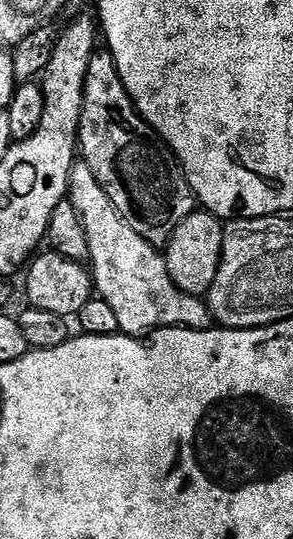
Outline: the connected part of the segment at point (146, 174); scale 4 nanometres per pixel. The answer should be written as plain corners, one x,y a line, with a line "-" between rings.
108,49
95,50
92,61
88,61
78,150
81,162
92,169
96,181
100,181
100,189
108,193
124,221
154,247
165,248
180,221
196,209
190,180
163,139
134,107
128,89
124,89
124,81
120,81
120,69
116,69
116,61

